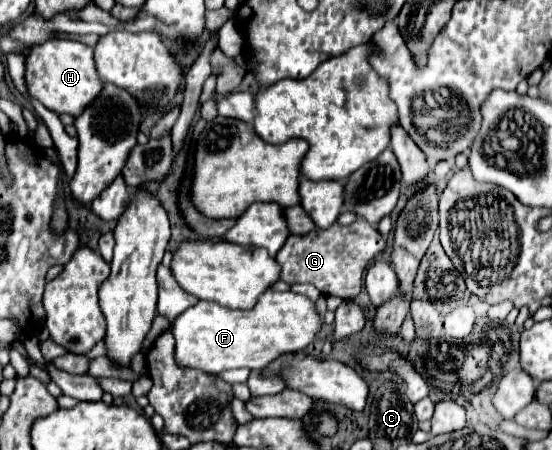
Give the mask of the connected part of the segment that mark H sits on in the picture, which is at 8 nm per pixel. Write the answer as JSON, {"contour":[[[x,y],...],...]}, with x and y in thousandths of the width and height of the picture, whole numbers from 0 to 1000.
{"contour":[[[92,89],[60,107],[45,133],[45,178],[60,218],[74,222],[103,253],[118,249],[136,262],[150,253],[150,244],[161,240],[187,200],[187,178],[172,156],[168,102],[136,89]]]}

